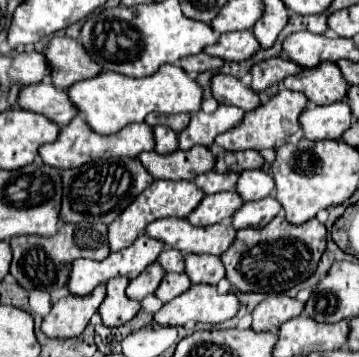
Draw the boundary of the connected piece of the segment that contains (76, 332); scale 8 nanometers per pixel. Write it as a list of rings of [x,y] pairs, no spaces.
[[[98,286],[92,294],[88,296],[74,296],[68,294],[60,298],[48,316],[42,320],[42,332],[48,338],[76,338],[84,332],[88,326],[92,314],[98,310],[106,296],[106,286]]]

